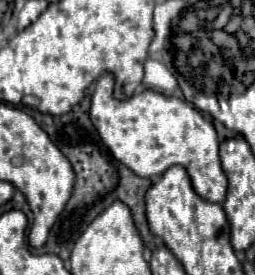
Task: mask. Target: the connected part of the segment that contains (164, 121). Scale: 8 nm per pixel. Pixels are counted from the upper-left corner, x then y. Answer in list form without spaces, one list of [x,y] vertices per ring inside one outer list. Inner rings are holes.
[[[103,74],[97,84],[95,84],[95,92],[91,98],[91,122],[95,124],[101,142],[109,148],[109,152],[121,162],[125,164],[129,170],[133,170],[137,176],[143,178],[155,178],[161,176],[167,168],[179,164],[185,166],[193,188],[199,196],[203,196],[209,202],[223,202],[227,196],[227,176],[221,168],[221,160],[219,160],[219,140],[217,140],[217,132],[215,126],[203,118],[203,114],[193,108],[189,102],[179,100],[179,98],[165,98],[161,92],[155,90],[145,90],[141,94],[135,94],[129,100],[117,100],[113,98],[113,76],[111,74]]]

